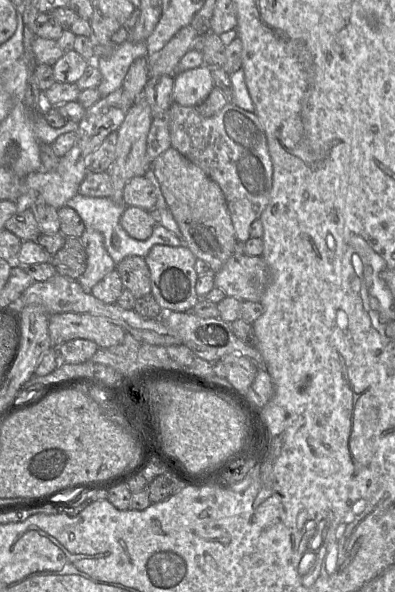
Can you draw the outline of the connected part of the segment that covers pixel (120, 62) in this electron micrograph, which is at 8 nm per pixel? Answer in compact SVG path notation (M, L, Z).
M127 40L119 45L113 45L109 55L99 56L93 61L97 64L102 79L97 87L100 96L104 97L122 88L124 78L132 63L148 55L146 44Z

